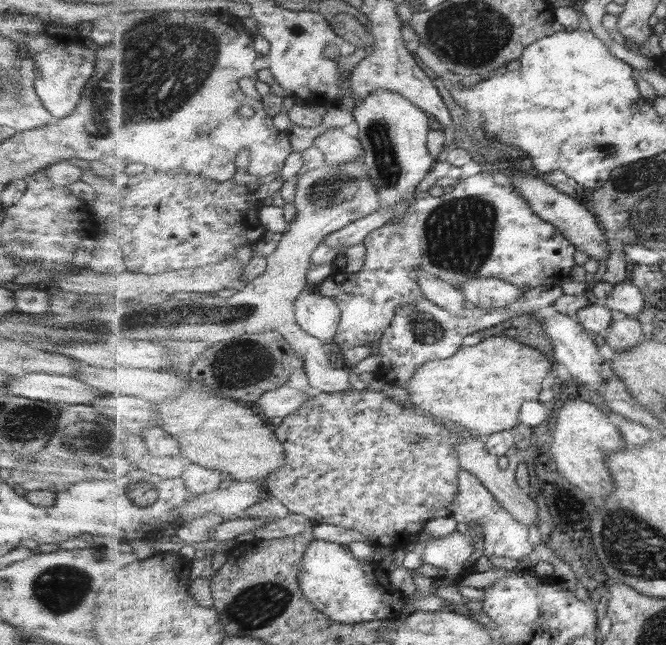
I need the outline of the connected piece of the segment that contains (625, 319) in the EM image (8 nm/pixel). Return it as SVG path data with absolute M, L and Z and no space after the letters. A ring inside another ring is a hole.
M618 314L607 332L607 347L604 350L606 361L613 359L617 351L627 351L635 347L646 336L639 319Z

